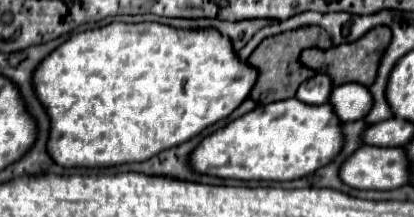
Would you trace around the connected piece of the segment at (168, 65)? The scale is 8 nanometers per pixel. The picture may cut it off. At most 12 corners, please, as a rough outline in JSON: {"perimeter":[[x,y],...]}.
{"perimeter":[[72,35],[36,69],[50,157],[146,161],[248,99],[228,35]]}

